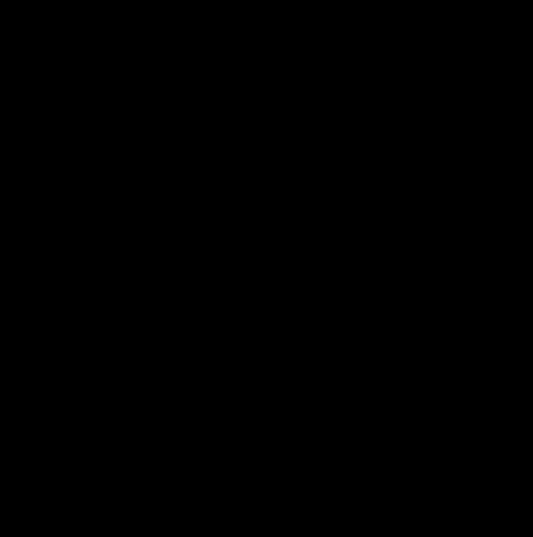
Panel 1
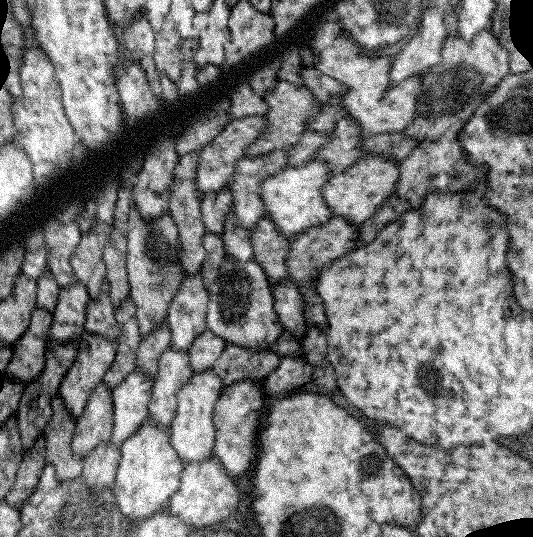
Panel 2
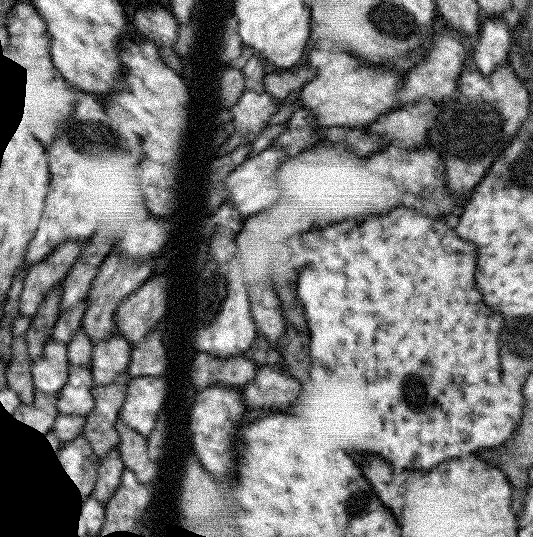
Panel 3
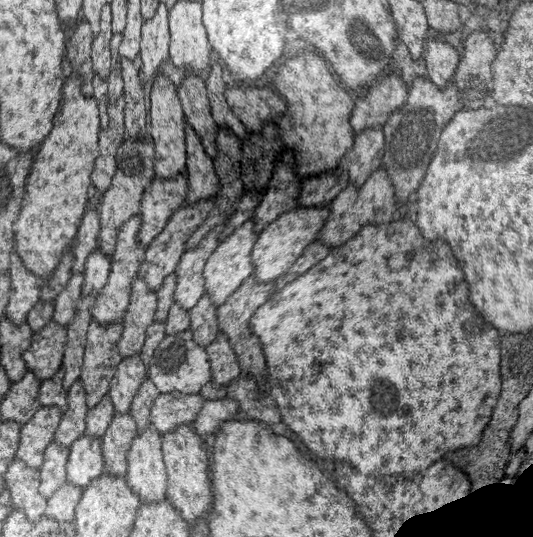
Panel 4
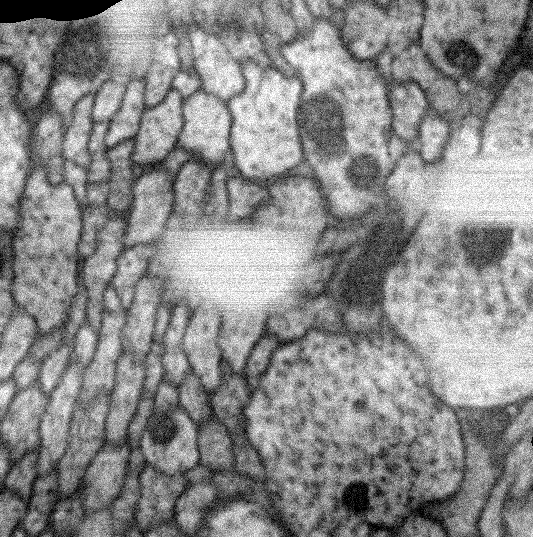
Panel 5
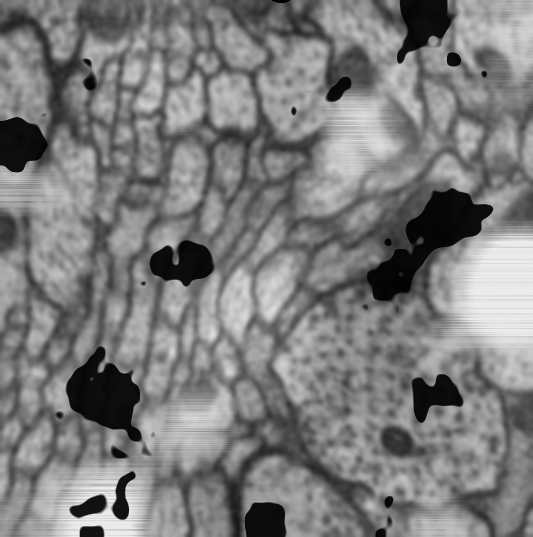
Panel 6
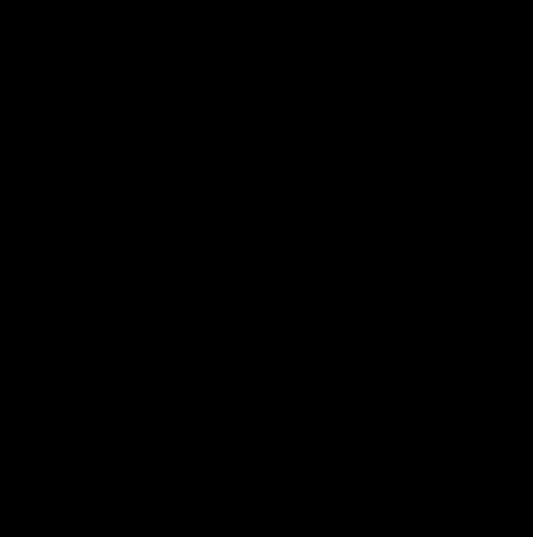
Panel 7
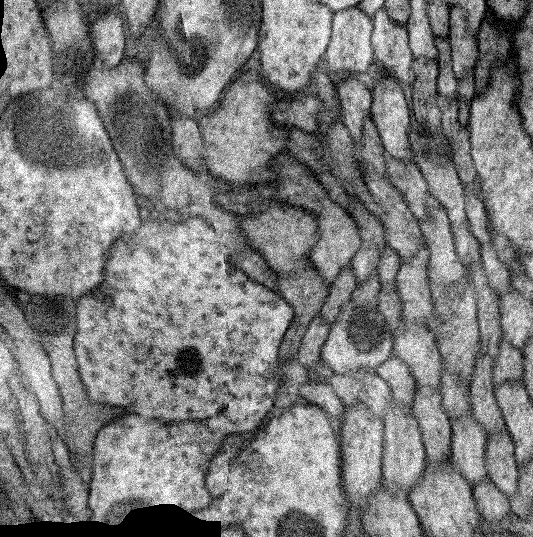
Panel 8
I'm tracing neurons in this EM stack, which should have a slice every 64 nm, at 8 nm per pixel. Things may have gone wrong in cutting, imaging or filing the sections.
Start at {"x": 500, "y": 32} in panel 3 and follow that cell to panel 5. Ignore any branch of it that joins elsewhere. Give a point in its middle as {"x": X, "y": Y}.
{"x": 435, "y": 135}

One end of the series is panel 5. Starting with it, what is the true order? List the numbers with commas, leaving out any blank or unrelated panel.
5, 6, 4, 8, 2, 3

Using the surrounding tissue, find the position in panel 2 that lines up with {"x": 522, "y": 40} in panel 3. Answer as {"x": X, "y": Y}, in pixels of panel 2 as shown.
{"x": 503, "y": 1}

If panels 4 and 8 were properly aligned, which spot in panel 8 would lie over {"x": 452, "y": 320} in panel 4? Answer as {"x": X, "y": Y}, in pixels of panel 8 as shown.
{"x": 121, "y": 297}

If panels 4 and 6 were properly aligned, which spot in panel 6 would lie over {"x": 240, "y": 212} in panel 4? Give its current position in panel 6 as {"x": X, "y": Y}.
{"x": 244, "y": 243}

